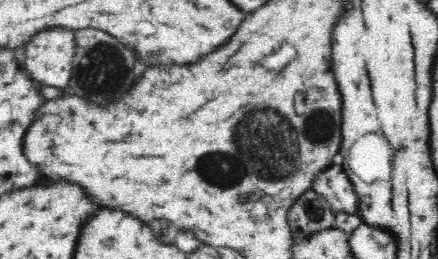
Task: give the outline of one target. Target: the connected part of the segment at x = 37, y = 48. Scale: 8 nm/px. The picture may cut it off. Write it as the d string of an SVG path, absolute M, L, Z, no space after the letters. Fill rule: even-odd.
M48 29L34 35L25 45L24 69L38 86L64 89L73 73L74 56L73 30Z

